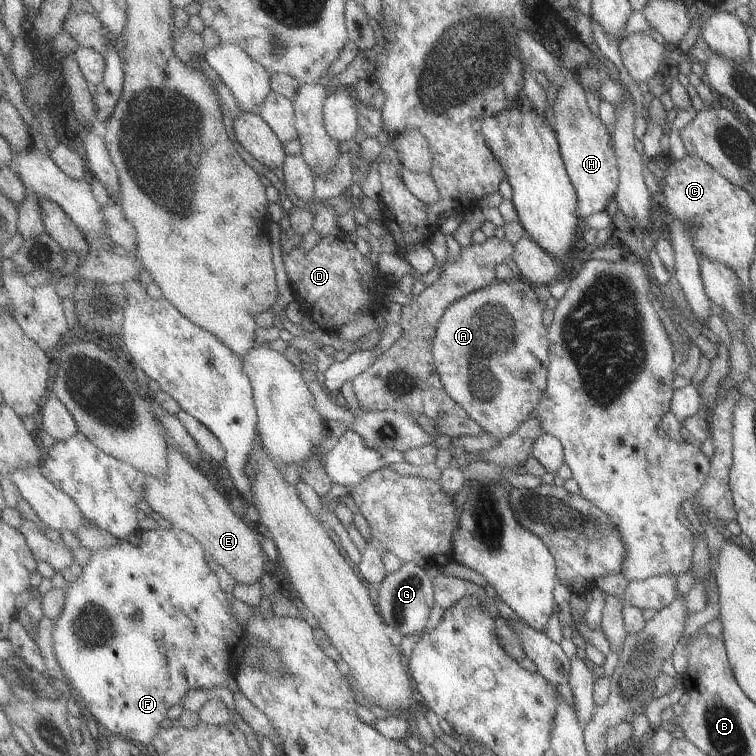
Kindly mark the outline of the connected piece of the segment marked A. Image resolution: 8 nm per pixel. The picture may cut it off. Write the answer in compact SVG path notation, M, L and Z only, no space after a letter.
M514 278L489 284L452 304L436 333L435 360L447 391L470 413L482 431L501 441L534 413L547 385L549 340L542 323L546 301L539 300L532 284Z

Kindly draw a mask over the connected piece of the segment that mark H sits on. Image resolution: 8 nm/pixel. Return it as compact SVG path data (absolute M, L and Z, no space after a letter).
M570 71L554 98L554 130L566 172L576 192L576 214L581 219L606 208L618 186L618 167L612 137L606 124L587 107L586 91Z

